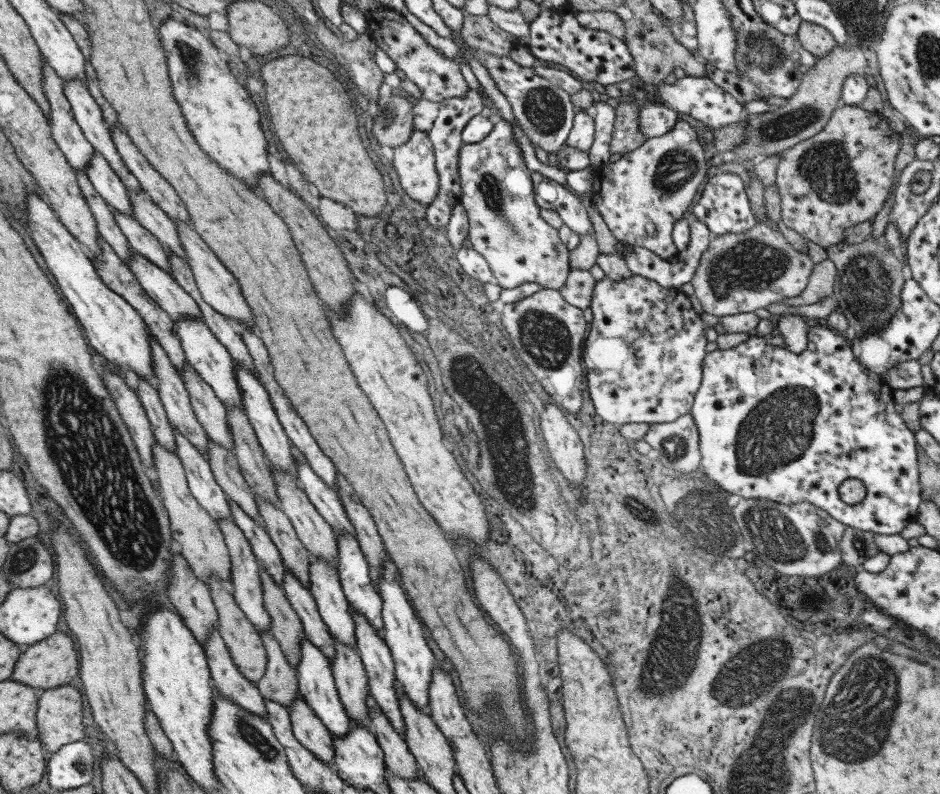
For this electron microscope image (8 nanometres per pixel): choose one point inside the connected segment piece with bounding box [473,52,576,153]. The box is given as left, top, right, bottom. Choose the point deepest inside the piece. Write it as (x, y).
(544, 111)

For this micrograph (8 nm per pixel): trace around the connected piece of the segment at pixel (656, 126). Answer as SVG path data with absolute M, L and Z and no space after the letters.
M644 104L640 109L639 130L648 139L665 135L678 123L677 112L662 104Z

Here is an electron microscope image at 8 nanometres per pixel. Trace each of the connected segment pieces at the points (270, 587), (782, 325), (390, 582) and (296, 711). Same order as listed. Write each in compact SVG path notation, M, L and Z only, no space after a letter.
M266 569L259 574L263 589L263 605L271 616L270 631L279 642L288 664L297 670L302 653L300 652L301 640L306 637L303 632L303 624L291 607L290 601L285 596L285 591L278 586L272 575Z
M786 314L776 322L778 334L784 338L784 348L800 354L806 350L808 344L809 327L812 325L811 321L806 316L799 316L798 314Z
M386 562L386 570L381 572L382 580L377 592L382 599L381 617L383 620L382 637L391 650L395 665L397 683L407 692L408 698L424 713L429 710L428 689L431 683L432 669L438 665L434 652L428 647L426 638L422 635L421 619L418 619L415 609L410 605L405 590L400 582L394 579L394 570L390 562Z
M301 695L291 702L289 717L296 740L323 763L334 766L333 735Z

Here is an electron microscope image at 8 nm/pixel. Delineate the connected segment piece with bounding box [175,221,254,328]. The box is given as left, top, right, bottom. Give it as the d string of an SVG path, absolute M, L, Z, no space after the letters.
M176 221L175 225L181 245L187 256L187 263L191 268L202 298L212 306L216 312L223 314L225 317L228 316L228 318L236 318L243 326L252 326L252 328L254 328L254 322L252 322L252 310L250 310L250 306L244 302L236 278L224 268L224 264L222 264L222 262L214 256L214 252L202 242L202 237L192 226L190 226L190 224L185 223L184 221Z

